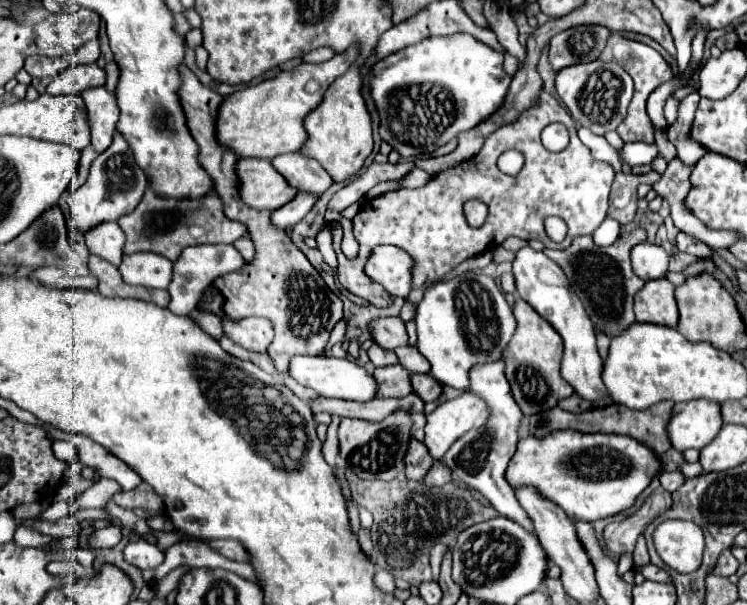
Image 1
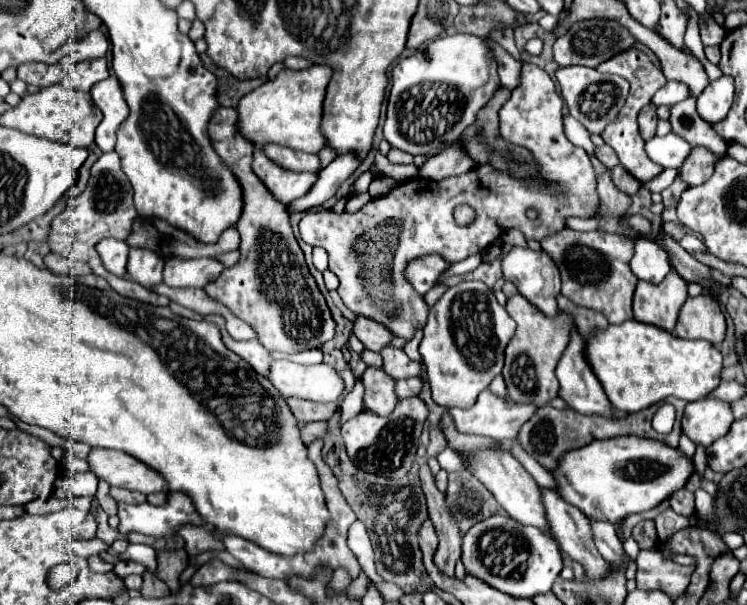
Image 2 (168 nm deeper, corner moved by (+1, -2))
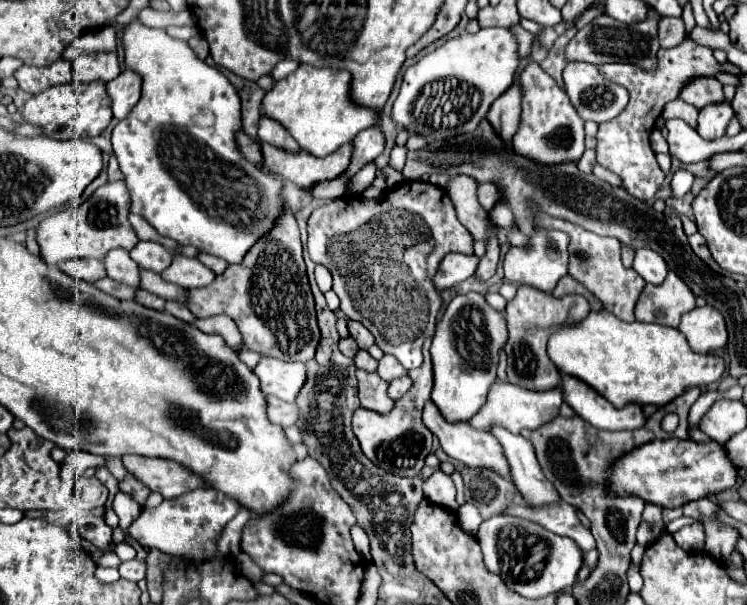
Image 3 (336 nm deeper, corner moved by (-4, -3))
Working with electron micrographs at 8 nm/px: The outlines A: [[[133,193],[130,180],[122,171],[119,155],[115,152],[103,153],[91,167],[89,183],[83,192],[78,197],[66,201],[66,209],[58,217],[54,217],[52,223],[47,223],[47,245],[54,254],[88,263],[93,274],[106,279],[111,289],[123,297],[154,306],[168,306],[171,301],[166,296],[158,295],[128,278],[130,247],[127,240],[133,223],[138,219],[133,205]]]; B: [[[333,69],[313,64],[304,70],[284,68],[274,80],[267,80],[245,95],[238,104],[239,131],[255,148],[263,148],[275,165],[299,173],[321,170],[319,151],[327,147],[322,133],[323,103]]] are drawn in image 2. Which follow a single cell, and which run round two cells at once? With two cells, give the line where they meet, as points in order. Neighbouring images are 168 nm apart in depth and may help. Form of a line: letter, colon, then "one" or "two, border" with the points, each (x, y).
A: two, border (126, 242), (106, 237), (95, 246), (95, 249), (103, 266), (109, 272), (127, 277)
B: two, border (263, 147), (270, 141), (304, 152), (318, 154)

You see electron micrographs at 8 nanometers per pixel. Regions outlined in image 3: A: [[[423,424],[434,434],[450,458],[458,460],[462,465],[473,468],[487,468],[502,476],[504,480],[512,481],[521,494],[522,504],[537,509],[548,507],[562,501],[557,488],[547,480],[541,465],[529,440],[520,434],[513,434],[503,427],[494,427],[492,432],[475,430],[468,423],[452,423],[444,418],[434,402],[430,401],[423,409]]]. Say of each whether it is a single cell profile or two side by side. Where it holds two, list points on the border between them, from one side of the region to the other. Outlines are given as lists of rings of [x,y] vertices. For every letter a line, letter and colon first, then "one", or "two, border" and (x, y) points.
A: two, border (491, 432), (500, 443), (509, 465), (512, 480)

